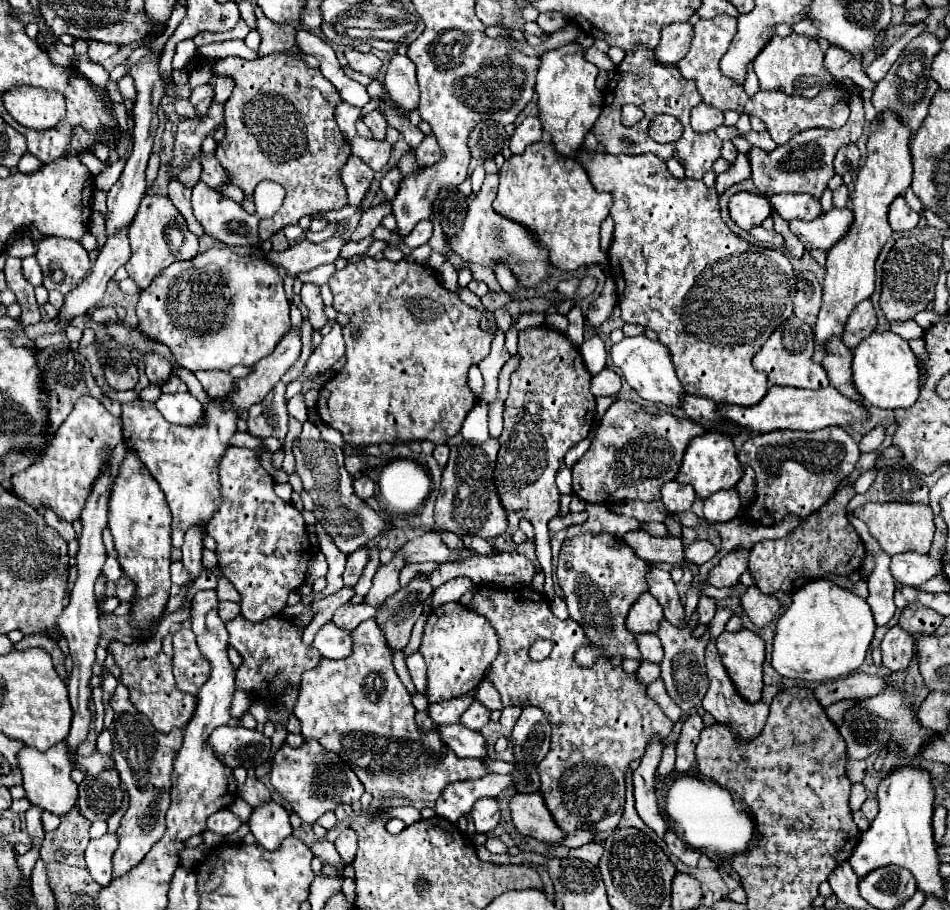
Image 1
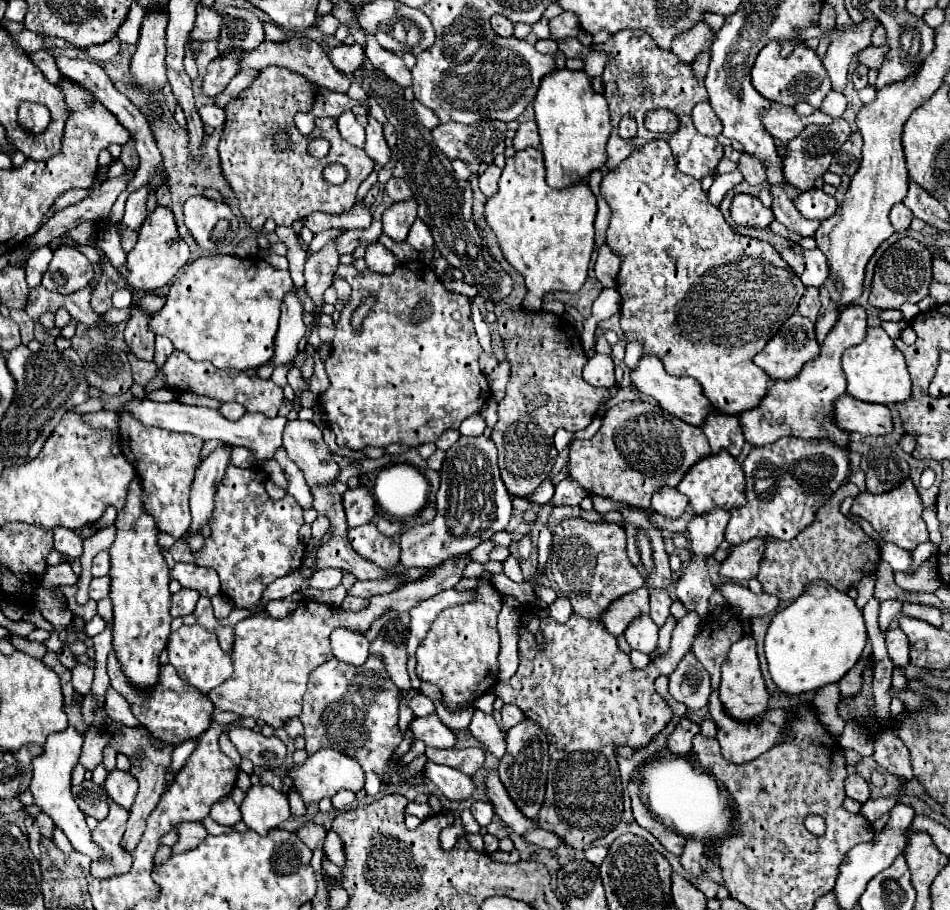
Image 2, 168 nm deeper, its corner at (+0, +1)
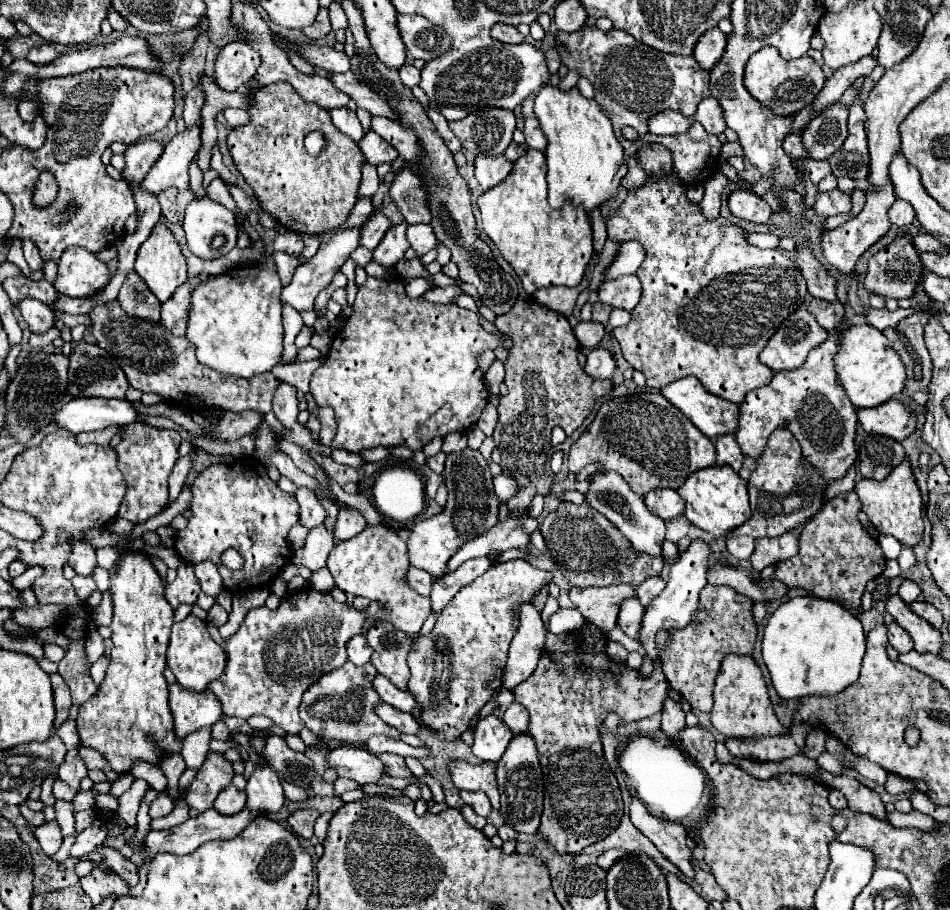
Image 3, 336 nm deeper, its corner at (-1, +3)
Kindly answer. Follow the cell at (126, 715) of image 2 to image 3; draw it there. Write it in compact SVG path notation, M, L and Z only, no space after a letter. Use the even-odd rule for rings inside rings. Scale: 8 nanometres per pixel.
M169 754L169 758L165 762L161 762L161 770L165 772L168 779L167 792L171 796L171 800L177 801L179 798L179 776L185 770L185 762L183 762L181 754Z

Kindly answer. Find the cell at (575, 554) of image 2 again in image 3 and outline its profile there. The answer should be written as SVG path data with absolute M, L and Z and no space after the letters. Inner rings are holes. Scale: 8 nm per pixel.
M561 502L559 508L543 520L541 534L559 572L567 576L571 586L579 588L609 586L621 582L639 586L643 580L659 576L665 564L663 556L649 556L645 552L633 550L629 540L625 540L625 536L621 536L621 532L617 532L617 528L613 528L605 516L589 508L589 504L577 506L573 502Z

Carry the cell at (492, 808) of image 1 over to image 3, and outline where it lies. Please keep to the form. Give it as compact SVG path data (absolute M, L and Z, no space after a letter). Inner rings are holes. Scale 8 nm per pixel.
M461 790L459 796L461 796L461 800L463 800L465 804L469 804L479 816L485 818L485 816L491 812L491 802L489 802L489 798L485 796L485 792L469 792L469 790Z

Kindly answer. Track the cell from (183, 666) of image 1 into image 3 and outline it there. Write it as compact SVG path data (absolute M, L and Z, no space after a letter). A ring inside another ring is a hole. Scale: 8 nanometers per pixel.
M189 614L185 620L175 622L171 628L167 666L171 668L171 672L175 674L177 682L183 688L201 692L207 688L209 682L213 682L213 680L217 680L217 676L221 676L221 672L225 668L225 650L209 636L205 622L193 614Z

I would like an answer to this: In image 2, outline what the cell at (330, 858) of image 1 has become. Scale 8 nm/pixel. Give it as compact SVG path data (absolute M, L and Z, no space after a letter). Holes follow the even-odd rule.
M308 822L308 824L302 826L296 834L298 834L298 838L300 838L310 850L316 850L316 848L324 850L326 830L324 830L320 824L316 824L316 822Z

